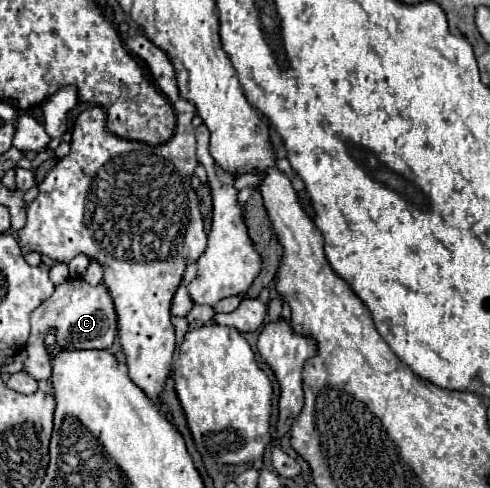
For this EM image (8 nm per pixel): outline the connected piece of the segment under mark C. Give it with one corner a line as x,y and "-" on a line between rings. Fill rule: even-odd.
71,277
61,285
55,285
53,295
43,301
31,313
31,335
27,341
27,373
31,373
37,381
51,377
51,353
45,347
45,335
49,331
57,333
55,345
57,349
109,349
117,337
117,313
113,299
103,283
89,285
81,277

